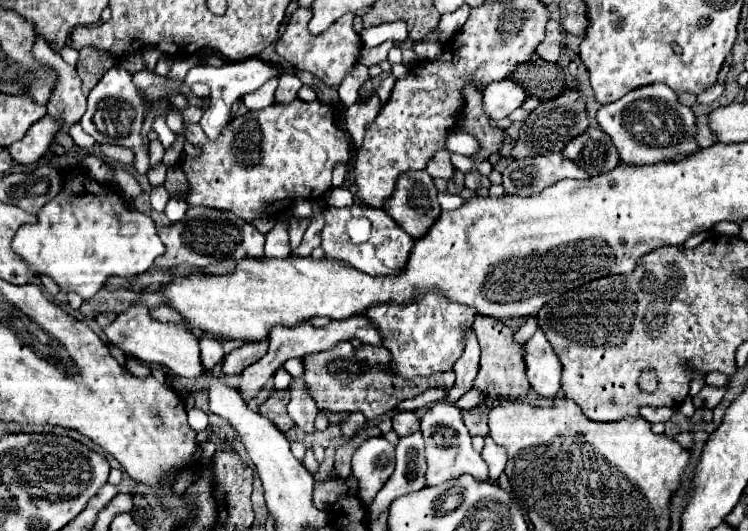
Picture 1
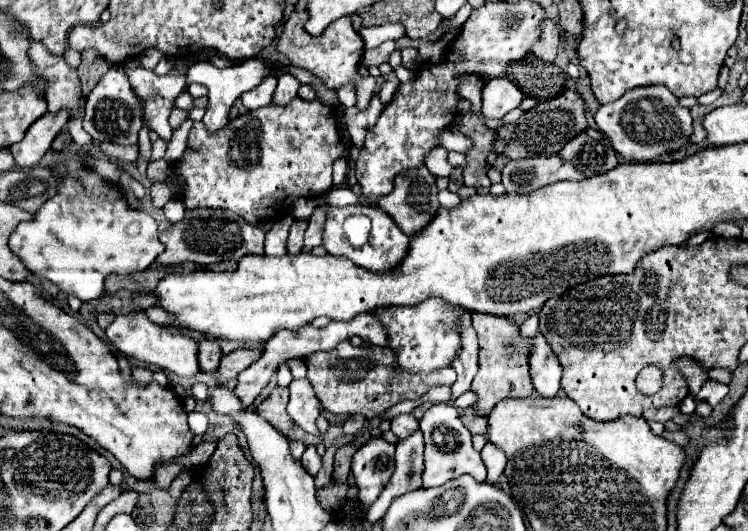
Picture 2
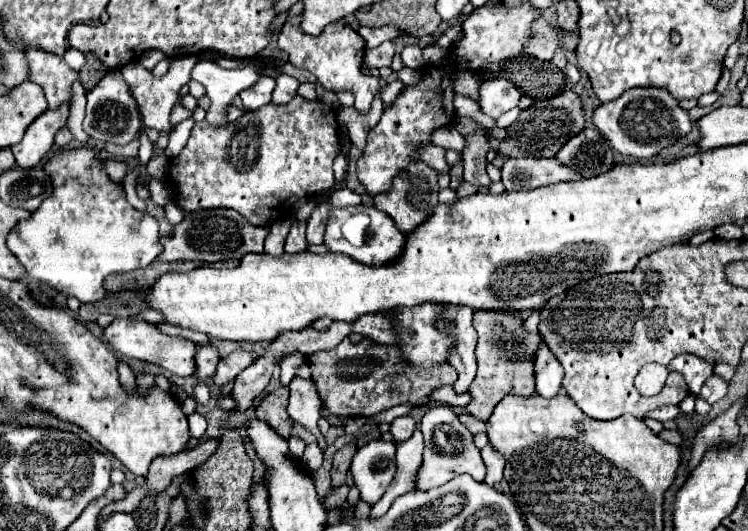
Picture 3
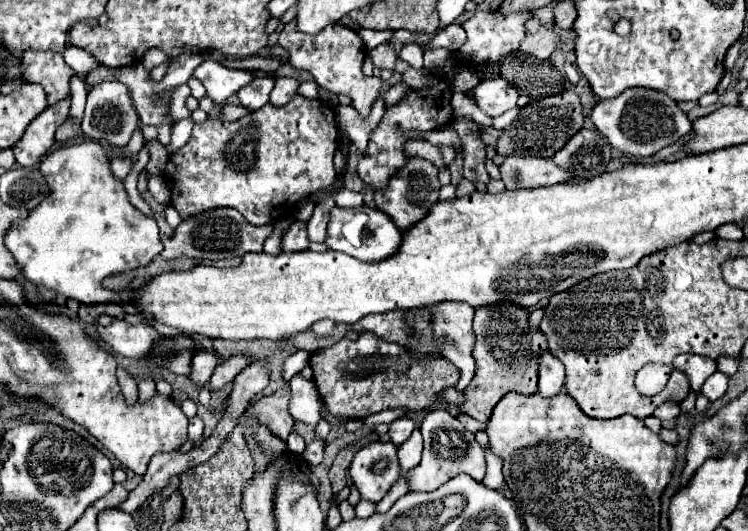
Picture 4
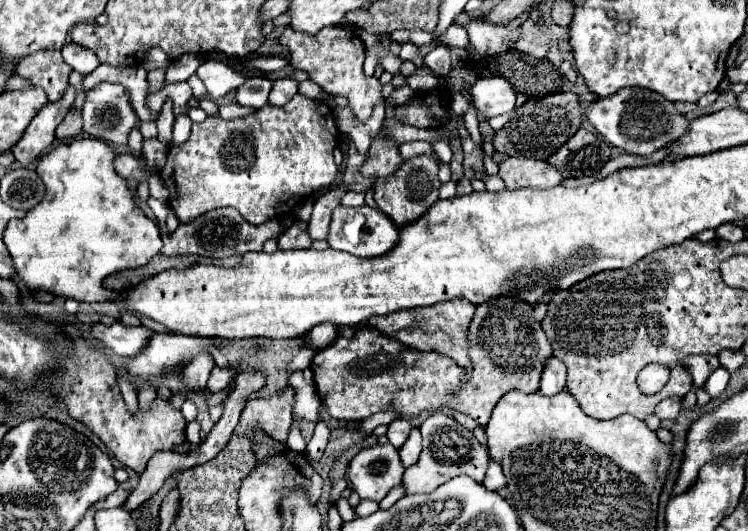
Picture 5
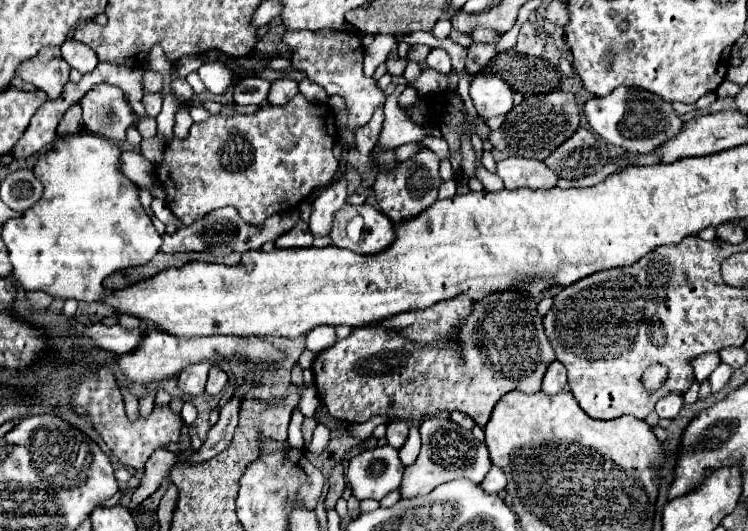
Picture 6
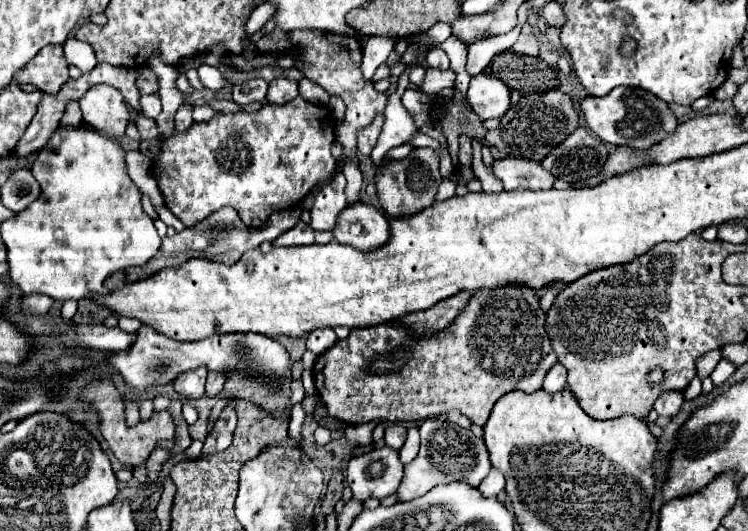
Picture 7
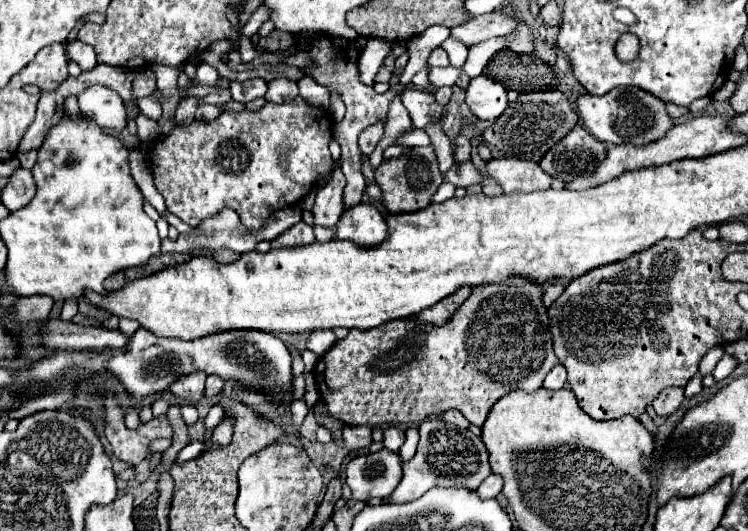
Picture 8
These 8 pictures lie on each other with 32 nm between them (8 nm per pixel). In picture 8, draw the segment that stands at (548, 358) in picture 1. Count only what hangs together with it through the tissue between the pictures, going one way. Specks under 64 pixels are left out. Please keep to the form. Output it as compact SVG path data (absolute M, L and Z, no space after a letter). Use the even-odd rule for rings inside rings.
M556 364L548 372L548 376L544 380L544 388L548 388L548 390L560 390L560 388L564 388L564 384L566 384L566 370L560 364Z

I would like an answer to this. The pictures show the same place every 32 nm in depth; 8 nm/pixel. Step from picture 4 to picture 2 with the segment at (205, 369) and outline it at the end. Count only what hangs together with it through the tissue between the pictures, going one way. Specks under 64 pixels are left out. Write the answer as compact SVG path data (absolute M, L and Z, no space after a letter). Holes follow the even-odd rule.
M202 338L200 340L200 354L198 354L202 372L214 372L218 368L220 358L222 358L222 348L220 348L218 340Z

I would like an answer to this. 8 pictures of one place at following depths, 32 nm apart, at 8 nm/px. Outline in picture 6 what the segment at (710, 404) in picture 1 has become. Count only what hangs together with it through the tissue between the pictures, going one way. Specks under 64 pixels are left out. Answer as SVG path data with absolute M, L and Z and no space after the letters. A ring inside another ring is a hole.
M720 364L720 366L710 374L708 382L710 382L710 390L712 390L712 394L720 392L720 390L726 386L730 374L732 374L732 368L728 368L726 364Z

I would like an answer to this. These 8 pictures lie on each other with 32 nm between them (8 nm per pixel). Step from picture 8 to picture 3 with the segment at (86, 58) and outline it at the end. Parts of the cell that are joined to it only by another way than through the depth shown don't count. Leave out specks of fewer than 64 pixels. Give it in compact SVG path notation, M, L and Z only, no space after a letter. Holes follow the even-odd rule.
M68 48L68 50L66 50L64 60L66 60L76 72L86 64L86 56L84 56L80 50L74 50L74 48Z

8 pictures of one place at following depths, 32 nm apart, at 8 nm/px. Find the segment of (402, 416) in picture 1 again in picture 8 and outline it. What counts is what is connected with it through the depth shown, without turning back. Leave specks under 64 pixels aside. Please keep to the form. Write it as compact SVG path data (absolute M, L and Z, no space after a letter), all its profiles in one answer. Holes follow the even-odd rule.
M388 426L384 428L384 446L392 452L398 452L400 446L404 444L404 430L398 428L398 426Z

